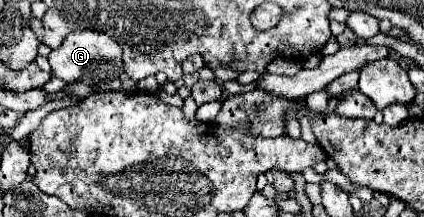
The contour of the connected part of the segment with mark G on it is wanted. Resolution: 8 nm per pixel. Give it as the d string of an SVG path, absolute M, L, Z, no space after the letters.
M86 29L70 33L58 49L50 51L48 61L52 65L52 73L66 83L82 81L86 85L92 85L94 81L106 81L108 77L110 77L110 81L118 79L122 73L122 49L120 49L120 45L112 37L108 37L106 33L86 31Z

